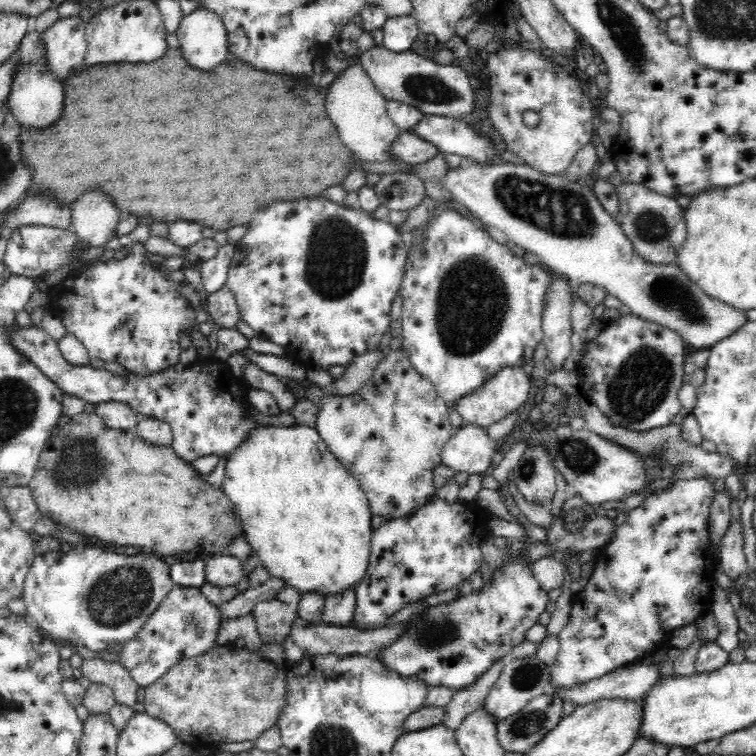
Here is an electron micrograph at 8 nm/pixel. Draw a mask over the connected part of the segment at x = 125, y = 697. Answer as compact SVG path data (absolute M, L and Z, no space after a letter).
M100 657L88 658L83 660L80 669L83 676L88 677L93 683L109 686L113 690L115 702L130 707L137 702L136 691L139 685L128 669L118 661L106 661Z

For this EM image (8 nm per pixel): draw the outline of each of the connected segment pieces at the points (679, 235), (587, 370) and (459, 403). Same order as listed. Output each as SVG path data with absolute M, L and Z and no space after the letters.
M622 182L615 189L618 212L613 218L630 241L634 252L655 265L675 263L678 250L682 248L687 235L683 217L685 210L676 203L676 198L658 194L638 182Z
M620 315L615 322L605 324L603 331L600 332L598 336L594 339L587 339L583 342L580 348L580 353L582 353L581 358L577 364L577 380L578 380L578 390L583 393L583 396L590 403L595 404L601 411L605 414L610 422L614 423L614 426L623 426L624 428L629 428L630 430L650 430L650 428L658 428L658 426L666 426L672 423L683 407L678 398L678 393L680 387L684 384L684 360L686 360L686 342L683 338L676 332L672 331L665 326L660 326L659 324L644 320L636 315Z
M504 366L486 379L486 382L482 382L476 390L458 398L454 402L454 411L456 411L456 415L460 415L464 425L476 425L486 429L490 424L494 424L506 416L508 412L522 406L528 398L530 379L531 377L526 375L520 366Z

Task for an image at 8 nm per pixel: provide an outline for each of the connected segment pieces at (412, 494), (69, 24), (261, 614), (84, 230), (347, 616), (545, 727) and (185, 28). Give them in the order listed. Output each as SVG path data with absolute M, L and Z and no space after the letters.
M399 348L388 351L381 360L382 365L382 420L364 420L368 410L360 410L362 402L356 402L354 396L333 394L329 387L320 387L305 379L304 384L292 390L292 396L298 401L308 401L316 405L316 430L326 443L330 453L344 469L357 480L365 493L372 515L384 517L385 522L391 519L412 515L420 507L436 497L437 490L433 484L433 472L441 465L442 447L453 435L453 426L446 401L438 396L434 385L420 374L409 359L409 354Z
M82 18L58 19L41 36L46 45L46 63L59 80L86 65L86 26Z
M274 599L260 602L254 606L252 616L256 619L260 638L264 643L280 643L290 632L292 621L297 618L296 607L292 608L288 603Z
M88 192L72 204L72 230L90 247L102 247L118 236L118 220L116 206L100 192Z
M355 586L344 588L338 594L330 594L325 598L321 620L327 625L337 627L348 625L356 616L356 606L358 606L358 602Z
M551 693L531 698L517 713L496 724L496 737L505 754L524 755L560 722L562 699Z
M198 8L181 20L176 30L178 50L189 66L210 72L229 60L227 31L216 14Z

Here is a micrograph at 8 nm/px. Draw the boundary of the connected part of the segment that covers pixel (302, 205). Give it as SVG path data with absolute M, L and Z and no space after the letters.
M322 196L303 198L297 201L274 202L262 210L258 210L258 214L254 214L252 220L247 224L249 226L248 232L235 244L234 256L225 285L235 296L241 320L248 323L248 326L254 331L254 335L262 336L274 344L279 344L282 346L286 358L300 361L306 369L317 367L318 370L329 370L331 366L346 367L357 356L379 348L382 336L389 330L390 306L396 292L401 288L409 250L404 247L404 242L398 235L398 231L390 225L390 222L368 217L368 213L368 211L360 209L359 206L355 209L346 209L341 204Z

